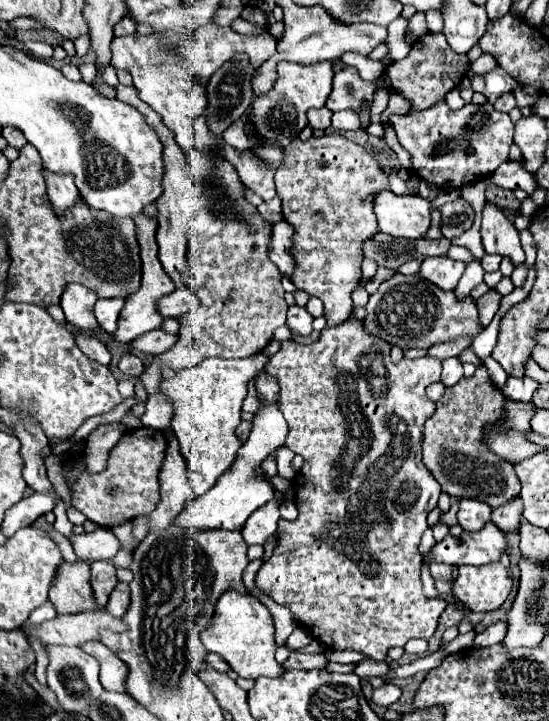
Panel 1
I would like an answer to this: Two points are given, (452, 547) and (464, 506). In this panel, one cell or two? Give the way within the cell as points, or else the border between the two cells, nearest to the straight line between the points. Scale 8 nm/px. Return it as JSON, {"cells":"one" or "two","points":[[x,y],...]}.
{"cells":"two","points":[[464,531],[477,532],[478,530],[481,530],[488,522],[491,521]]}

